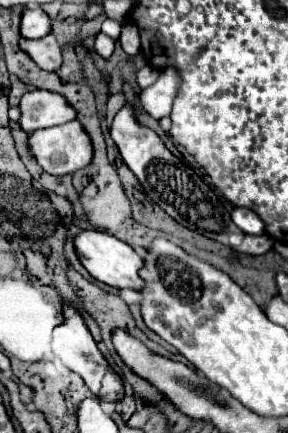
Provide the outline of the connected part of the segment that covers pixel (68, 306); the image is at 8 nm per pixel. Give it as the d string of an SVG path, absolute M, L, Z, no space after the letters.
M63 302L63 324L59 324L53 330L53 338L51 338L51 348L53 354L73 372L77 372L85 384L89 386L89 390L93 392L93 396L101 402L119 402L123 398L123 380L113 372L113 368L107 364L107 360L103 358L103 354L99 352L81 312L71 304L71 302Z

